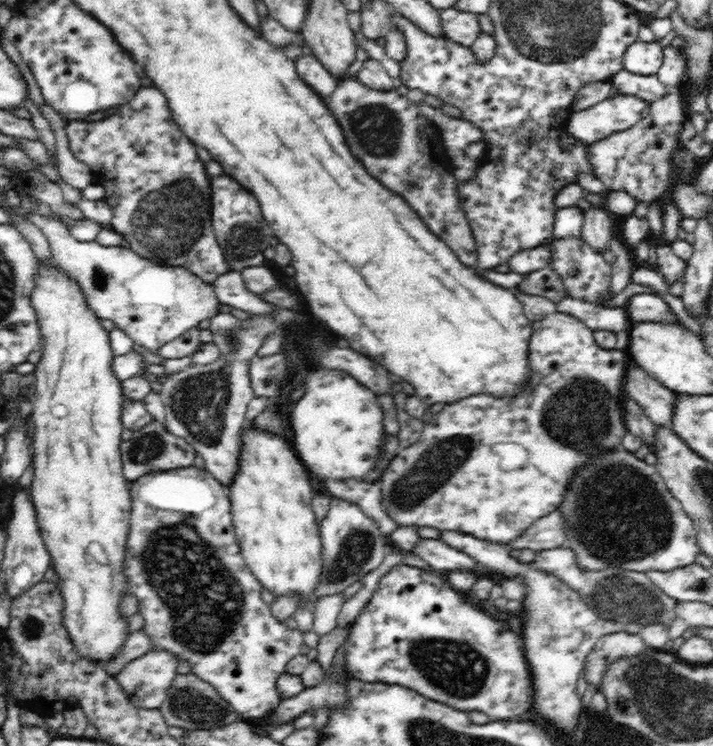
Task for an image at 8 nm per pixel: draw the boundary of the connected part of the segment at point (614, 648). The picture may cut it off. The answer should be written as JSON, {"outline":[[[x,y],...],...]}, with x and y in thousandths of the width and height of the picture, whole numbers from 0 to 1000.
{"outline":[[[879,846],[844,853],[836,858],[833,869],[825,875],[820,885],[820,913],[832,917],[842,925],[847,898],[867,882],[892,879],[906,870],[906,863],[896,850],[884,850]]]}

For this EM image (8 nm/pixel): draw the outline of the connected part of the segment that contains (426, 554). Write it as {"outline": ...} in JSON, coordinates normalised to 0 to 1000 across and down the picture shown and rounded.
{"outline":[[[589,723],[576,737],[583,745],[590,745],[600,759],[610,764],[627,765],[662,765],[669,772],[690,776],[693,783],[704,784],[710,775],[704,775],[673,759],[661,745],[634,735],[620,723]]]}

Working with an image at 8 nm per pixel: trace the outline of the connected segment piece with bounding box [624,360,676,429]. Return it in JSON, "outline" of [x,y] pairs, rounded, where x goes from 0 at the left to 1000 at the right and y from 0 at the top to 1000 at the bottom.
{"outline":[[[888,483],[881,485],[875,523],[892,538],[921,572],[942,575],[948,528],[913,507]]]}

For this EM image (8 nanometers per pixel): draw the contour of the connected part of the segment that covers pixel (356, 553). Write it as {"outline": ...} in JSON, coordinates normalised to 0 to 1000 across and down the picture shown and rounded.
{"outline":[[[470,666],[463,673],[457,693],[447,701],[447,714],[453,764],[439,791],[442,803],[482,794],[488,786],[530,761],[547,740],[532,705],[504,678]]]}

